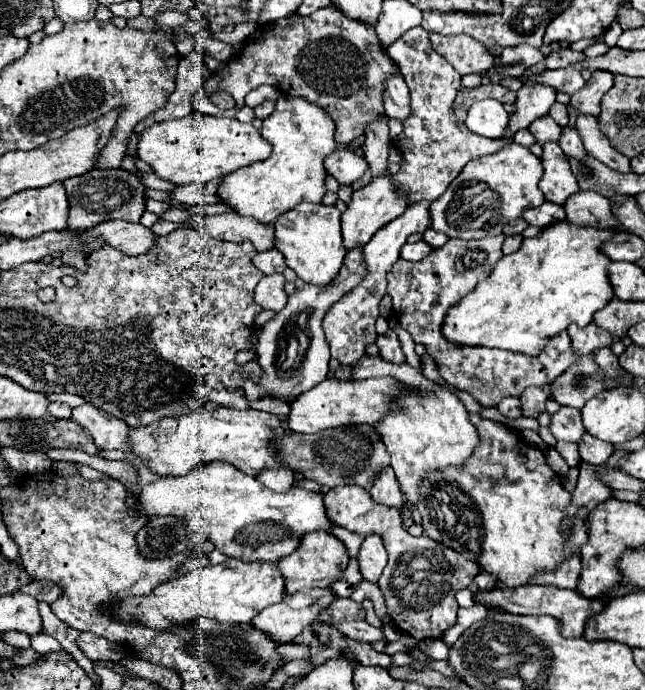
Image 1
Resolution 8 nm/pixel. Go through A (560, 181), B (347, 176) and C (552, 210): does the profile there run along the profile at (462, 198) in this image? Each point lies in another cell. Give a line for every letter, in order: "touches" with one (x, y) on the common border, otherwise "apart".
A: touches (540, 180)
B: apart
C: touches (532, 207)

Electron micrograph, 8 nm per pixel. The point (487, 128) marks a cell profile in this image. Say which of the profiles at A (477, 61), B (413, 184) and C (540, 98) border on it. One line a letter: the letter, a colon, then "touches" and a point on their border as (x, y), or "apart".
A: apart
B: touches (480, 135)
C: touches (508, 126)

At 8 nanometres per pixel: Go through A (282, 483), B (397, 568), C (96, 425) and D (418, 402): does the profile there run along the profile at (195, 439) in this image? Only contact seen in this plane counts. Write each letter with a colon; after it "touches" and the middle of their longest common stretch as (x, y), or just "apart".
A: touches (276, 468)
B: touches (348, 485)
C: touches (130, 440)
D: touches (383, 444)

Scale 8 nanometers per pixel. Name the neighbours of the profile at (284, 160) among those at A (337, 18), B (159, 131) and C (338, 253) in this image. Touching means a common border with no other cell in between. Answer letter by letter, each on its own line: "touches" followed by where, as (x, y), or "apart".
A: touches (320, 107)
B: touches (255, 161)
C: touches (294, 207)

